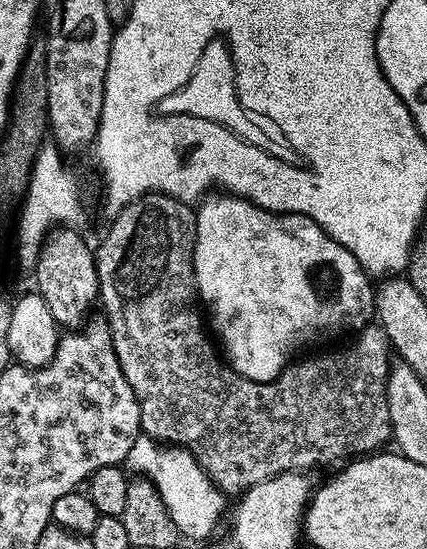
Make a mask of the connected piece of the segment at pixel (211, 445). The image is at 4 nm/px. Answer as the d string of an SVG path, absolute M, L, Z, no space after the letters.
M151 193L142 195L122 208L113 216L114 224L106 235L106 240L96 247L96 262L98 265L98 293L101 306L106 306L104 317L110 324L110 332L116 349L116 357L120 361L120 369L124 369L124 377L128 377L128 385L136 393L138 400L142 402L142 430L145 438L155 440L163 445L185 447L198 459L198 463L205 469L206 474L214 484L227 496L237 496L245 492L247 487L254 487L260 481L268 481L280 473L289 471L309 472L309 467L318 467L321 463L334 463L337 459L349 460L351 457L362 457L367 453L377 452L385 443L391 442L390 414L388 413L388 397L386 386L392 366L392 348L388 336L382 326L367 325L353 336L354 343L334 351L331 355L318 355L314 359L314 371L293 371L287 369L280 376L280 384L277 382L261 383L260 381L248 381L240 373L231 371L224 362L223 356L216 350L207 328L204 326L204 315L200 310L198 298L198 286L194 276L194 238L196 237L195 208L189 203L181 203L167 195Z

